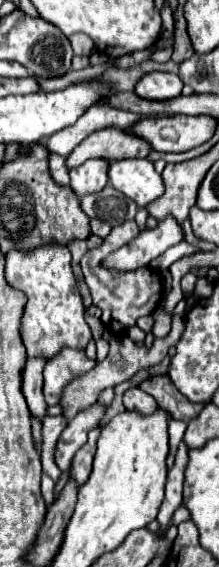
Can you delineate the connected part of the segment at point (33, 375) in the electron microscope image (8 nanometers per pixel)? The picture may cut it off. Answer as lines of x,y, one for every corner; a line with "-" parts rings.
28,358
24,374
22,374
22,378
24,378
22,392
26,396
28,408
30,408
32,416
36,416
40,422
46,418
46,412
48,412
48,404
44,402
44,394
42,394
44,364
46,364
44,358

